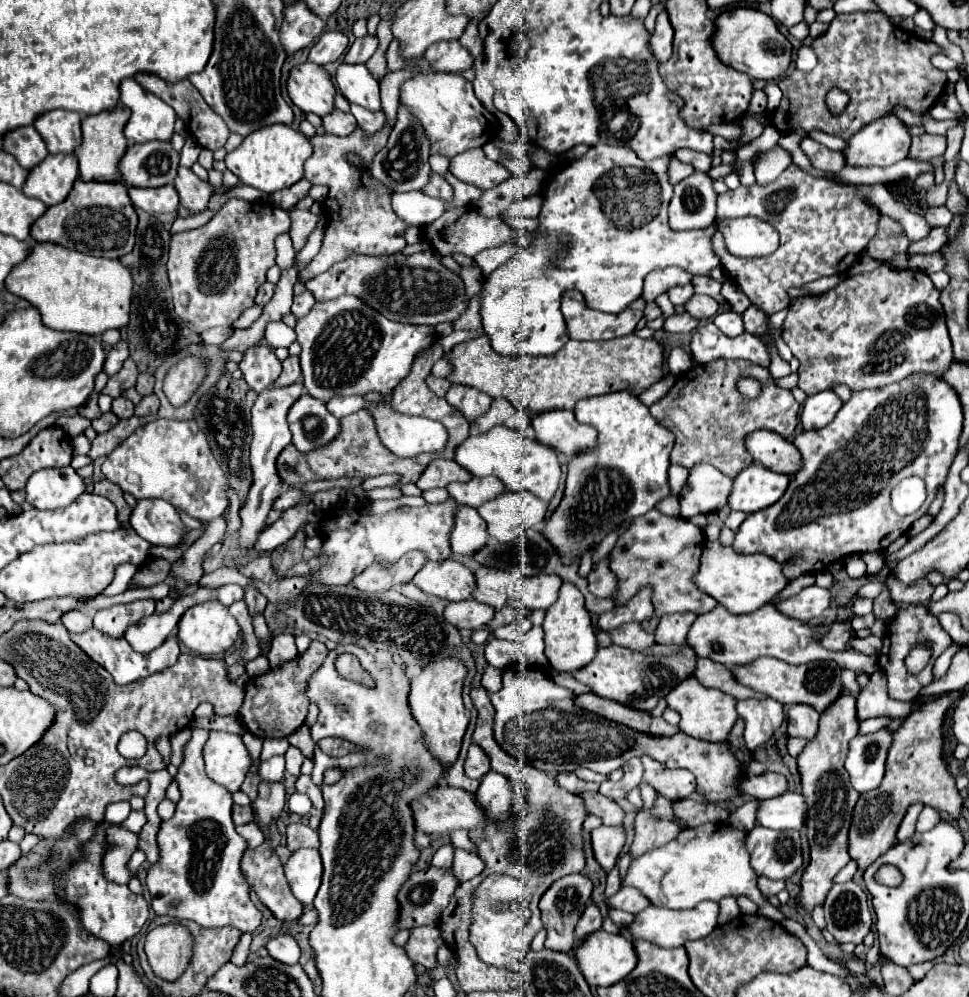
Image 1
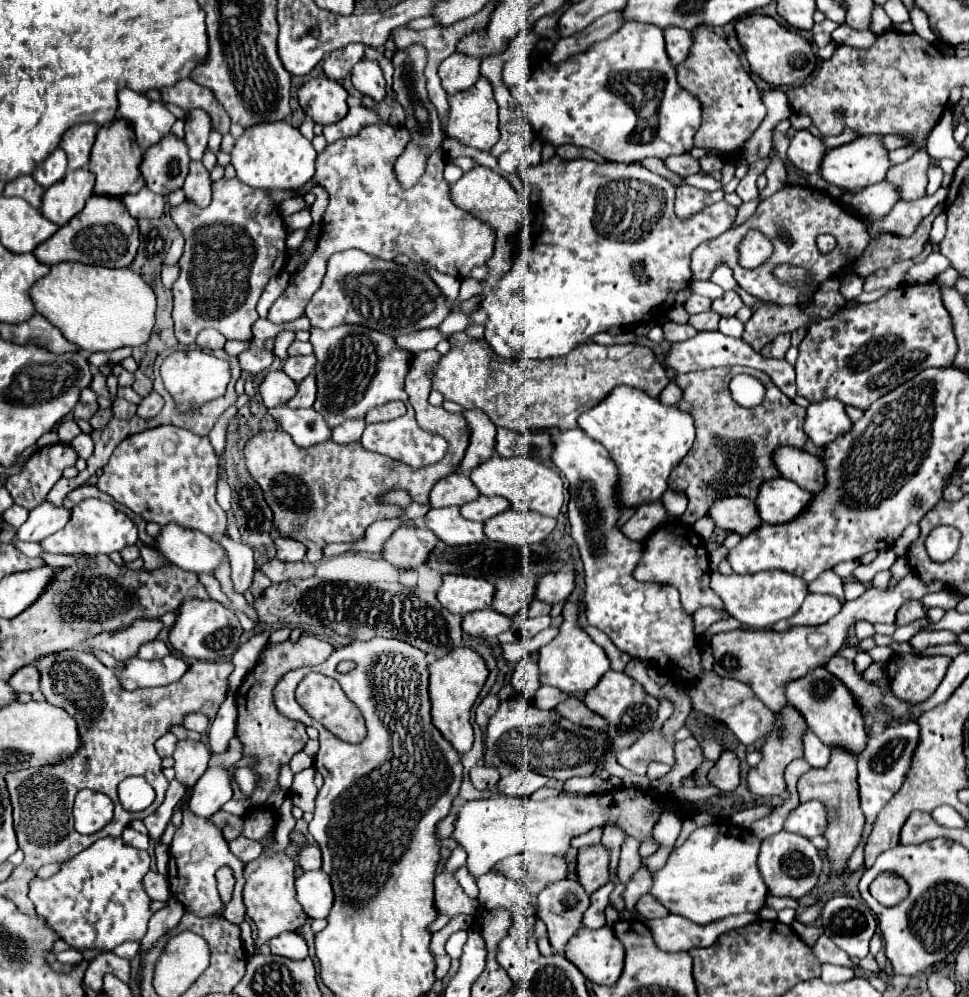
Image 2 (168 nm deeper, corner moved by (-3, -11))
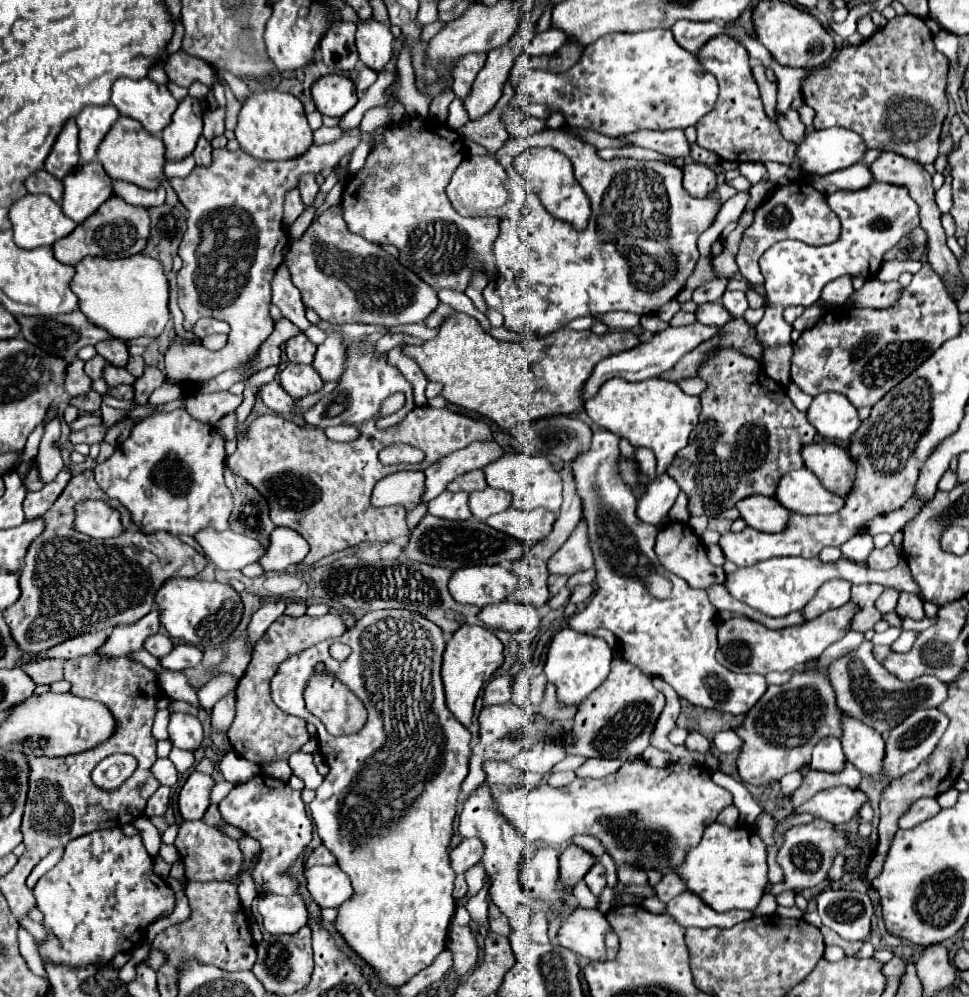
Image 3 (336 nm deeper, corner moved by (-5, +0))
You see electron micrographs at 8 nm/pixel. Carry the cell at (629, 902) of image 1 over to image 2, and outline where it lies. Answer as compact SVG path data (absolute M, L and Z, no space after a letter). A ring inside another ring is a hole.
M644 895L640 897L640 901L636 903L638 913L642 913L646 919L656 919L656 917L664 917L668 915L668 909L664 905L660 905L660 901L656 901L656 897L652 895Z

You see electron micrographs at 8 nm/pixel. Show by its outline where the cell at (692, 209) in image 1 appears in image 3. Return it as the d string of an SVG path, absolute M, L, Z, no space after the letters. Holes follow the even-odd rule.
M690 162L684 166L682 186L692 196L706 196L716 186L716 174L698 162Z

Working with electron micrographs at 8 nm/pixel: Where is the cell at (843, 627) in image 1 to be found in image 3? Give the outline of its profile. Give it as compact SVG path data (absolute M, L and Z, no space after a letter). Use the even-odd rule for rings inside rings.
M864 640L850 654L834 660L828 666L828 678L836 692L838 708L848 712L850 716L860 718L878 732L892 730L914 710L940 706L946 700L946 690L948 690L948 686L934 676L922 676L912 682L902 682L898 676L890 674L880 662L876 662L872 654L872 642L868 640Z

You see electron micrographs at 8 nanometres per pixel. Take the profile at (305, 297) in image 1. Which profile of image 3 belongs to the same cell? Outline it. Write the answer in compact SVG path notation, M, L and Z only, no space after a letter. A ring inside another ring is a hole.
M280 266L276 270L271 283L272 302L280 308L282 314L286 314L291 322L294 322L302 332L312 326L306 316L304 316L304 306L302 306L301 294L294 286L290 278L290 272L286 266Z

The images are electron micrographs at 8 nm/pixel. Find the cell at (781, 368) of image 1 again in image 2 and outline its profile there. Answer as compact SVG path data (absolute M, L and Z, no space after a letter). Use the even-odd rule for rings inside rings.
M782 333L782 335L778 335L778 337L766 347L766 353L768 353L770 357L776 357L776 359L784 357L784 355L786 355L786 349L790 347L790 337L792 337L792 333Z

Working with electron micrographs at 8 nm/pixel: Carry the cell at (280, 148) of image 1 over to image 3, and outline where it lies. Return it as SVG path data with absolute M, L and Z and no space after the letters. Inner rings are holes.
M278 90L252 94L244 102L238 114L236 140L240 148L256 160L292 160L306 154L308 148L314 144L302 102L296 96Z

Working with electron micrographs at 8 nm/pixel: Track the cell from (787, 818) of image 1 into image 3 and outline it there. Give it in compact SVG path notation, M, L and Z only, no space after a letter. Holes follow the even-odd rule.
M838 786L838 788L828 788L818 792L814 798L810 798L808 802L804 802L802 806L794 808L794 814L812 814L814 818L826 820L830 824L842 824L848 822L850 818L854 818L858 814L858 806L862 806L862 802L866 802L868 796L862 790L852 790L846 786Z

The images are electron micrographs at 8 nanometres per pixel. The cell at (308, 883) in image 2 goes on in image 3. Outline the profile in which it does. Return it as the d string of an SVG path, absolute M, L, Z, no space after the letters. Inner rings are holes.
M312 866L304 870L310 898L320 908L338 908L352 894L350 880L338 866Z

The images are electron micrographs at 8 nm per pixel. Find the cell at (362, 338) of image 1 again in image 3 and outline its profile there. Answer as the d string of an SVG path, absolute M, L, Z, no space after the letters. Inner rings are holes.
M348 340L346 342L346 368L344 368L342 376L338 378L338 386L330 394L326 394L316 406L312 406L304 414L304 420L312 426L318 426L318 428L328 428L328 426L338 426L338 424L362 424L364 420L376 416L382 400L386 400L390 394L396 394L396 392L406 394L406 404L396 414L386 416L386 418L378 418L376 428L380 428L380 430L388 430L388 428L398 426L406 418L406 414L414 408L412 386L404 378L404 374L388 362L386 354L376 352L376 344L366 346L360 340Z

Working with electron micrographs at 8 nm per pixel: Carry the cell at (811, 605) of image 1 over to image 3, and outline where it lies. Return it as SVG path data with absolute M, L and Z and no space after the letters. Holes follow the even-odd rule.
M830 580L826 584L822 584L818 588L818 592L814 594L814 598L804 606L802 616L806 620L812 620L832 608L840 608L850 600L850 582L842 582L842 580Z

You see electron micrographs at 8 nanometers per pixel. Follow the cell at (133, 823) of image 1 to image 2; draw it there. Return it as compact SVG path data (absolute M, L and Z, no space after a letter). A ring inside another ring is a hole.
M120 837L98 839L50 879L32 879L30 899L48 927L76 951L114 951L124 941L142 941L152 917L152 899L144 891L142 877L150 871L148 851L126 845Z

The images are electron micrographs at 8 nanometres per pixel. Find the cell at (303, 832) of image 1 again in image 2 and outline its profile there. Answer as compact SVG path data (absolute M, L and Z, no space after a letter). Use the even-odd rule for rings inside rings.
M306 845L304 849L300 849L298 861L300 861L300 867L302 867L304 871L320 869L320 867L322 867L322 857L320 857L318 845Z

